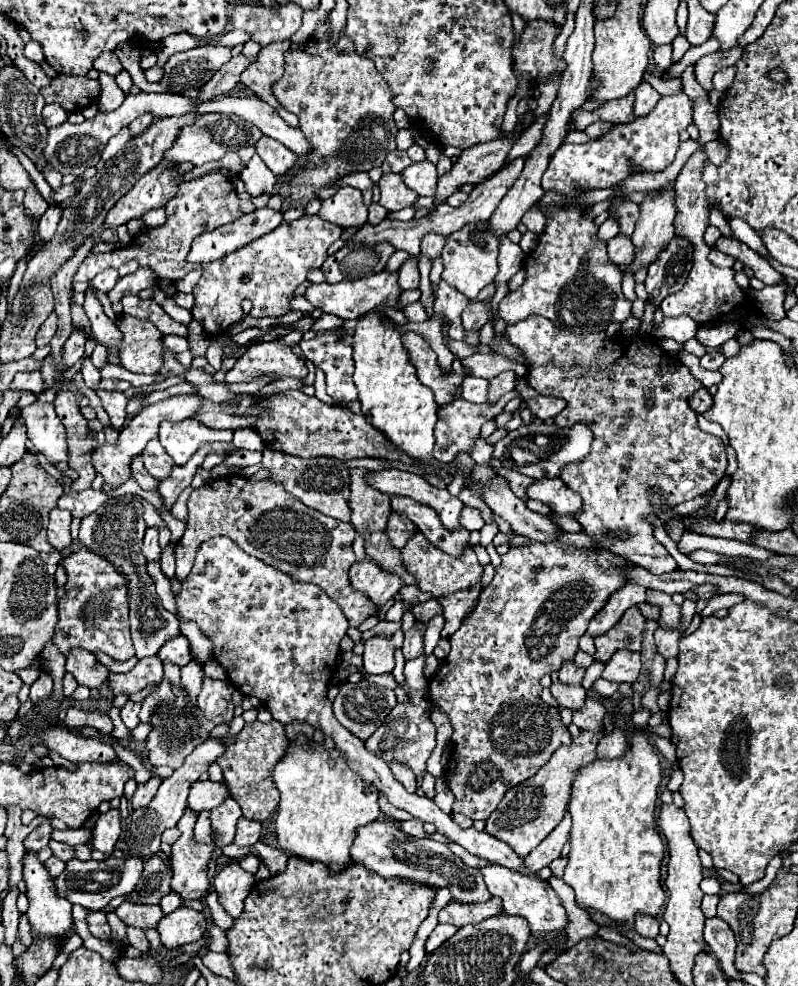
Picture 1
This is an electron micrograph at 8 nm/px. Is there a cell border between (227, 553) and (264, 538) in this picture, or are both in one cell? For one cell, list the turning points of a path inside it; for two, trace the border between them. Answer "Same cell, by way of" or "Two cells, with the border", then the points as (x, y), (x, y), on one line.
Two cells, with the border (201, 546), (206, 540), (211, 540), (218, 536), (228, 536), (246, 554), (254, 556), (254, 558), (261, 560), (264, 564), (271, 566)

